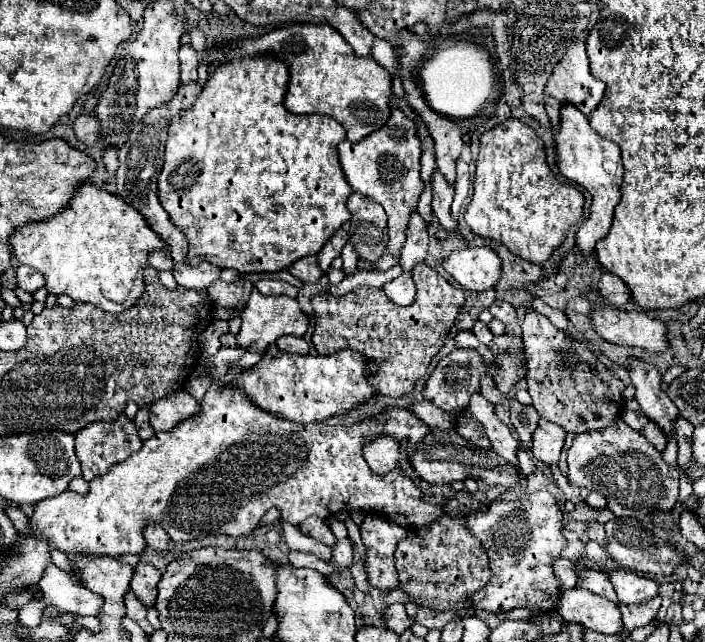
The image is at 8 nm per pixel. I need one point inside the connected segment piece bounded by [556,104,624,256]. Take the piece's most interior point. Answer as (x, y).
(583, 157)

